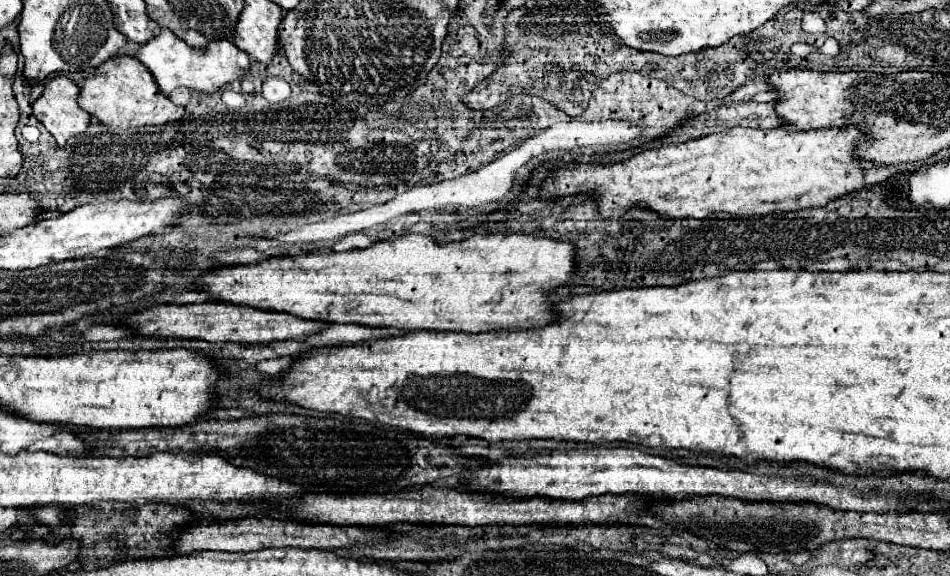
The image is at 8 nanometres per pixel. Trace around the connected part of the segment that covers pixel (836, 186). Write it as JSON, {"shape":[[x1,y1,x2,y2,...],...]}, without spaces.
{"shape":[[855,126,847,130,763,130,763,128,727,128,717,134,703,136,685,144,669,144,653,150,645,150,625,162,609,166,571,164,557,170,543,184,543,198,549,196,573,196,579,192,593,194,599,202,603,218,617,218,631,206,647,206,669,218,707,218,711,212,729,214,771,214,789,212,811,206,827,206,833,200,845,198,865,188,865,166,861,158,855,158,855,142,863,134]]}

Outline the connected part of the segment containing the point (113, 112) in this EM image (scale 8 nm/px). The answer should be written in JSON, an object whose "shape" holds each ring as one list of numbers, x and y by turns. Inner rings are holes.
{"shape":[[115,56,95,68,93,76,85,80,85,86,79,94,79,106,91,116,99,118,109,128,141,128,149,124,165,124,179,120,185,114,183,106,173,104,161,90,155,86,153,74,131,56]]}

